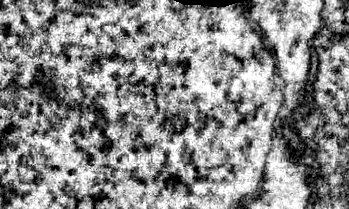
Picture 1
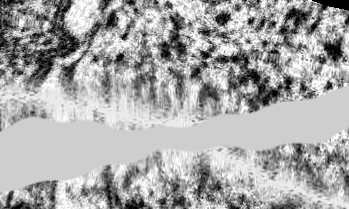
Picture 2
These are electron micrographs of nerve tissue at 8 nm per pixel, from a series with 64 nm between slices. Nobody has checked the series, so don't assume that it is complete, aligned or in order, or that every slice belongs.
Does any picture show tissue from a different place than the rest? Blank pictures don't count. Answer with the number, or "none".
none

